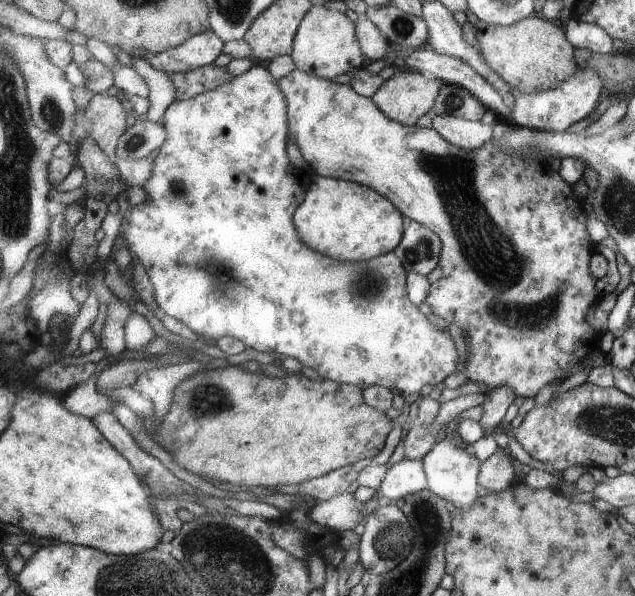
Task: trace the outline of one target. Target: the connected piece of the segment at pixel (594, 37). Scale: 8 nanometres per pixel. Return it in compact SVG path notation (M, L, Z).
M573 19L563 23L569 40L578 49L588 49L595 53L612 54L614 39L601 26Z

